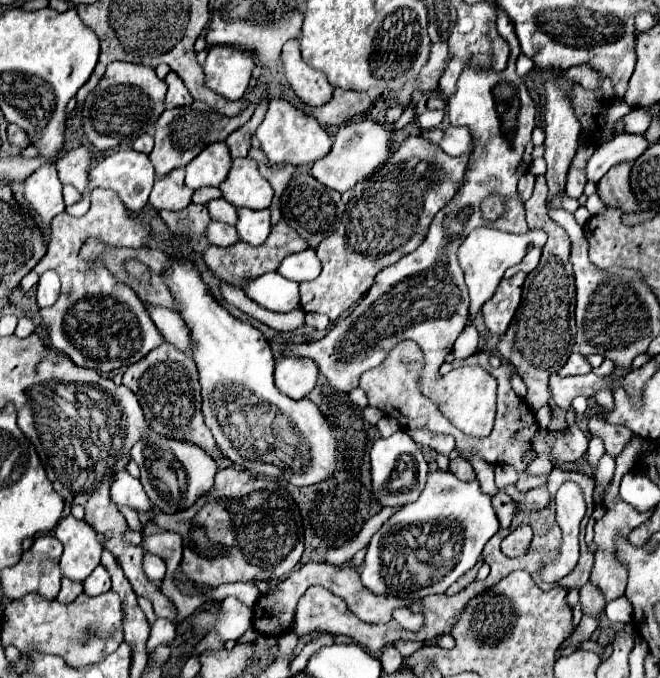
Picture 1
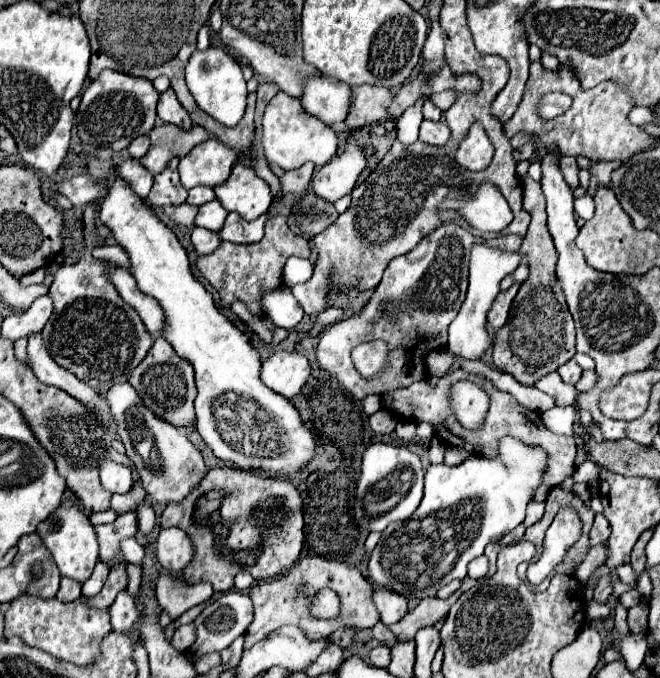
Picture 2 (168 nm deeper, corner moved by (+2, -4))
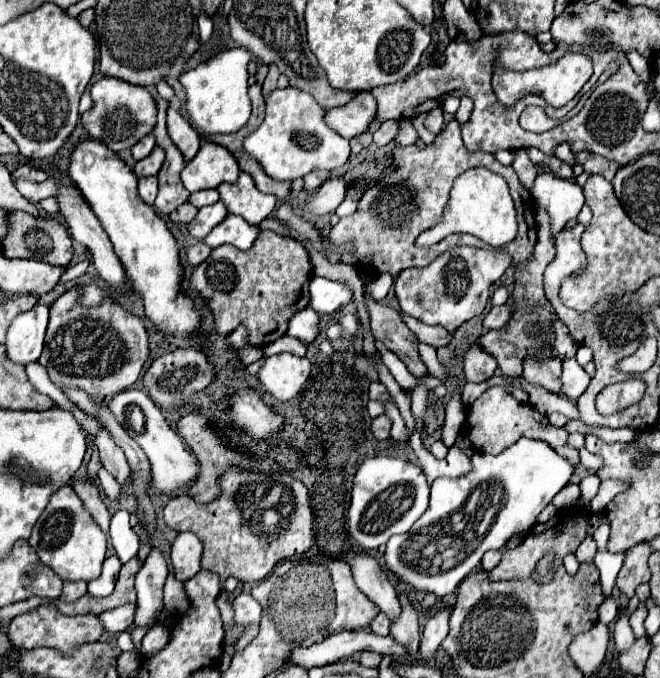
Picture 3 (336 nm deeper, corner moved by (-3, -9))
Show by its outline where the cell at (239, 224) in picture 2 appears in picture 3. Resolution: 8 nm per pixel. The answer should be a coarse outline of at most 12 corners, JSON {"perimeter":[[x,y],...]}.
{"perimeter":[[228,215],[208,233],[204,243],[228,243],[246,251],[252,247],[258,225],[240,215]]}

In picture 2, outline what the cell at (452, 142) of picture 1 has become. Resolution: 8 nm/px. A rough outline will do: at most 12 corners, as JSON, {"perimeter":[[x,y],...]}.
{"perimeter":[[423,120],[419,140],[445,144],[449,128],[443,122]]}

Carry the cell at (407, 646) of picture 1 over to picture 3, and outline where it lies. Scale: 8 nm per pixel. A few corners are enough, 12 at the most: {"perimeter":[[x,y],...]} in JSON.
{"perimeter":[[384,613],[372,621],[370,629],[376,635],[390,633],[390,621]]}

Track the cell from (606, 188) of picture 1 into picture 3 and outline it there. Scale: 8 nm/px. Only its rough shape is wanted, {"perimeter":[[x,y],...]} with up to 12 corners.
{"perimeter":[[578,153],[576,161],[588,175],[608,181],[620,169],[616,161],[594,153]]}

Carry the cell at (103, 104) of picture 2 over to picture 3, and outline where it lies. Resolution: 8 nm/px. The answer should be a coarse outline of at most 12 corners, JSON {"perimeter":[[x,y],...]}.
{"perimeter":[[116,77],[90,89],[86,133],[114,153],[156,127],[148,89]]}

